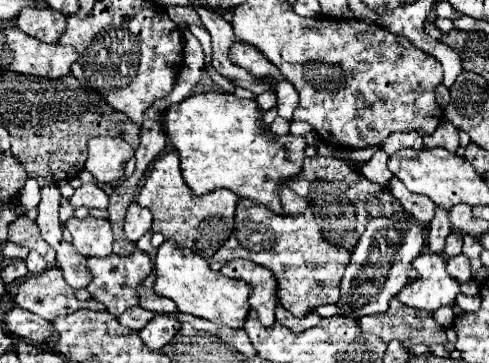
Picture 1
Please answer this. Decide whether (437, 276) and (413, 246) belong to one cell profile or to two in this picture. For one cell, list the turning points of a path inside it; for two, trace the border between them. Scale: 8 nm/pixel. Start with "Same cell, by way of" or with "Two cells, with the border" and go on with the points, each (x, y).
Two cells, with the border (397, 297), (400, 290), (406, 284), (409, 284), (409, 281), (417, 279), (418, 273), (413, 267), (413, 261), (416, 261), (418, 256), (426, 252)

